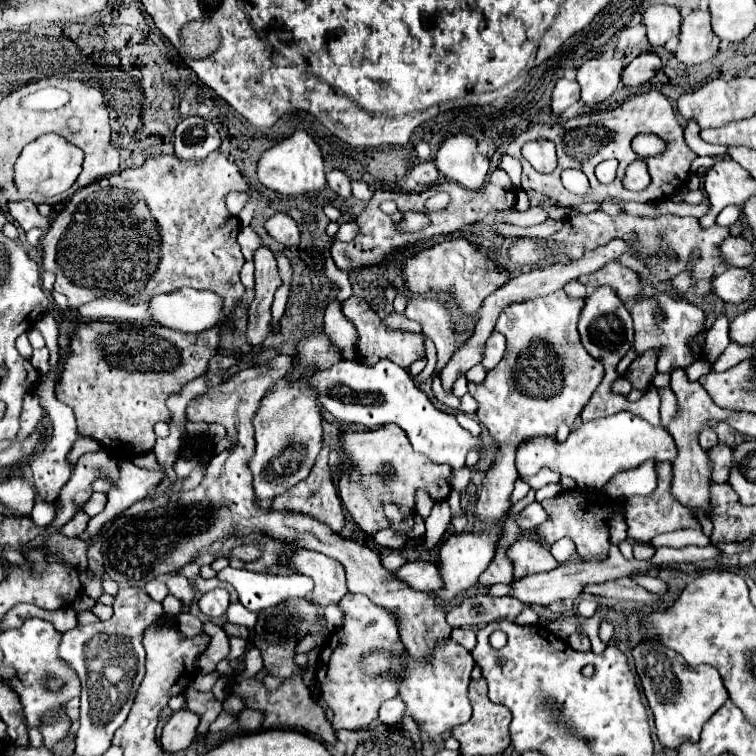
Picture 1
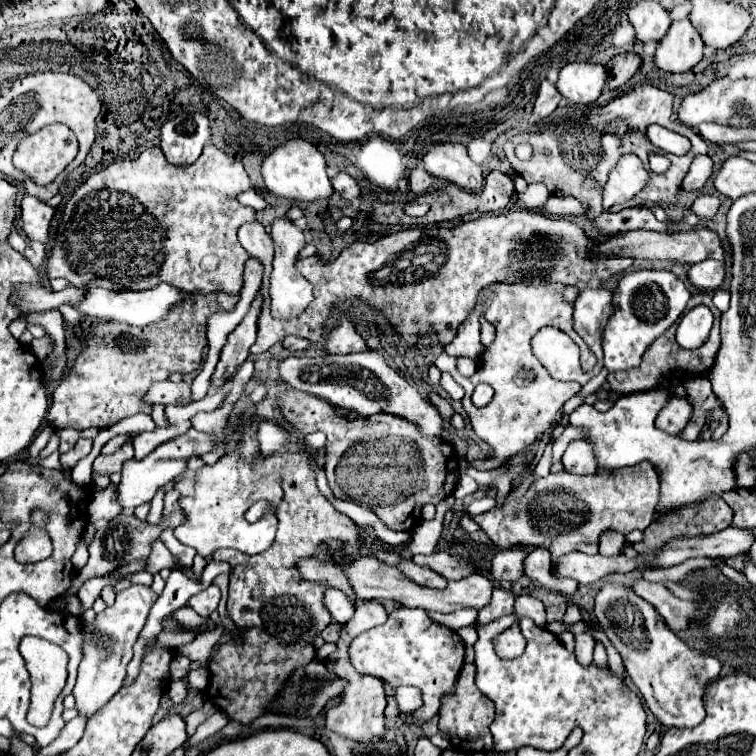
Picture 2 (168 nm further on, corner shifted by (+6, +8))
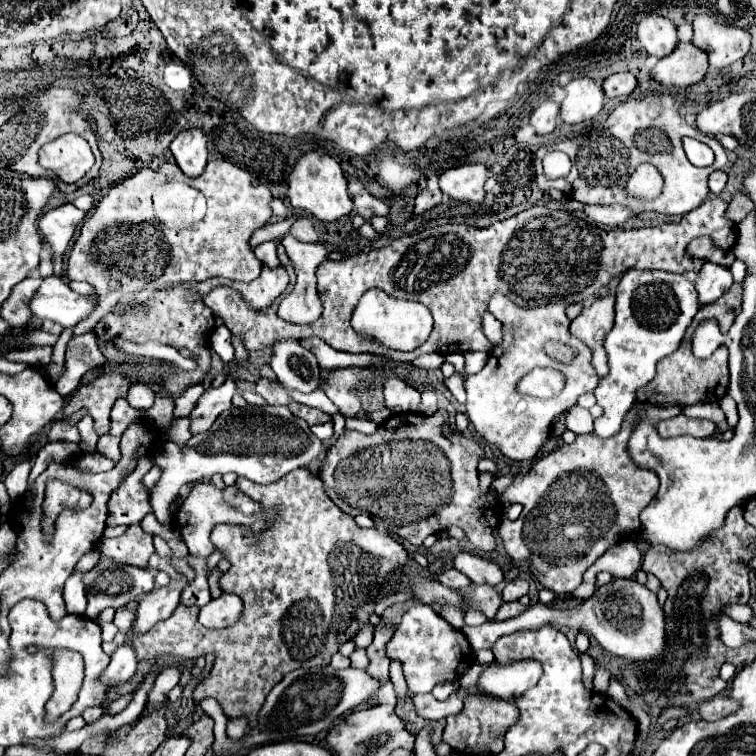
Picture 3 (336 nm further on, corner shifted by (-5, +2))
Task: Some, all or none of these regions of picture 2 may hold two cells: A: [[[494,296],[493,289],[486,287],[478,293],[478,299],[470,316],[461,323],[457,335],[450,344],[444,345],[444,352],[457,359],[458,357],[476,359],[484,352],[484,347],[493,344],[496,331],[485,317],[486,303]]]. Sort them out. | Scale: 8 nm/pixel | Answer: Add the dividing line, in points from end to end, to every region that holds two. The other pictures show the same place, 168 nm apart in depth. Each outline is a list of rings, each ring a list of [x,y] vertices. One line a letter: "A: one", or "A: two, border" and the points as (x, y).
A: two, border (483, 317), (479, 321), (479, 340), (484, 346)

